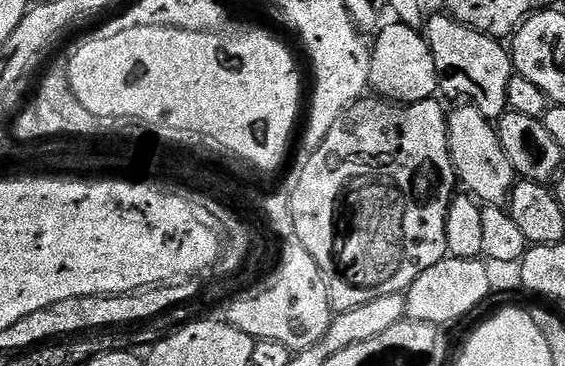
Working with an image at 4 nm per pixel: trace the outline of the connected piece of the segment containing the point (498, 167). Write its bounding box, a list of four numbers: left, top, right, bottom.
[448,105,518,207]

